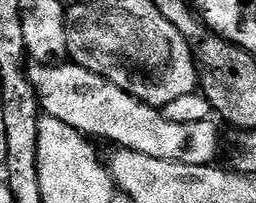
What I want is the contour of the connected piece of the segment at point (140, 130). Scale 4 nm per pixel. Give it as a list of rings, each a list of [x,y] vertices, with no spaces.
[[[74,62],[32,63],[27,69],[27,78],[33,82],[40,109],[65,122],[65,126],[73,126],[73,130],[85,137],[108,140],[116,149],[127,148],[137,154],[149,154],[149,158],[185,162],[185,166],[205,166],[215,164],[218,156],[220,159],[220,125],[214,119],[173,122],[160,109],[125,94],[125,90],[113,86],[113,82]]]

